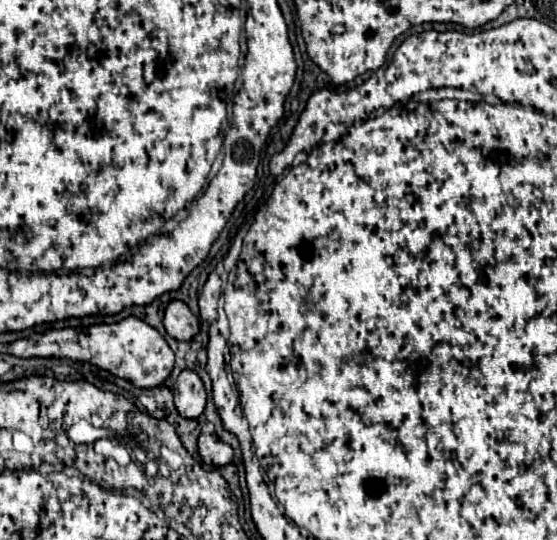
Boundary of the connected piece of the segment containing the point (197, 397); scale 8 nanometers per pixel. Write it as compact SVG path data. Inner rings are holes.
M184 369L178 375L174 383L174 403L176 403L178 413L186 419L196 419L204 413L206 389L204 389L202 379L194 371Z

